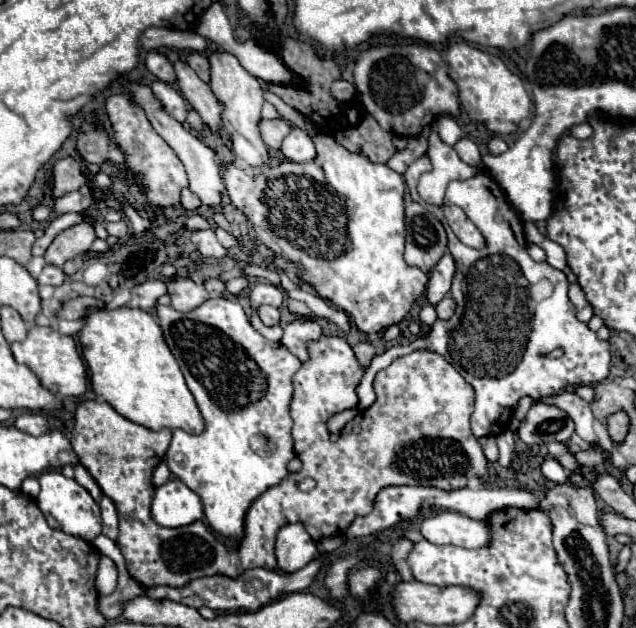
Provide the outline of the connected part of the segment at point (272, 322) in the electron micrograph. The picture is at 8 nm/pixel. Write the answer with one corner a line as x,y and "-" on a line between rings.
262,306
258,308
258,316
264,322
264,326
276,326
280,322
280,312
278,308
270,308
270,306

